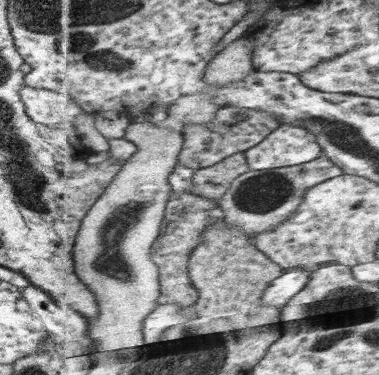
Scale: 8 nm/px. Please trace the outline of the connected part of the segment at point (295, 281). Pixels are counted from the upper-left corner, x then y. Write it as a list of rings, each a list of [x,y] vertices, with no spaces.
[[[296,266],[284,270],[283,274],[273,280],[269,287],[265,289],[265,292],[261,296],[261,305],[277,307],[282,307],[283,304],[287,305],[297,293],[300,293],[306,287],[310,280],[312,280],[312,271],[304,266]]]

